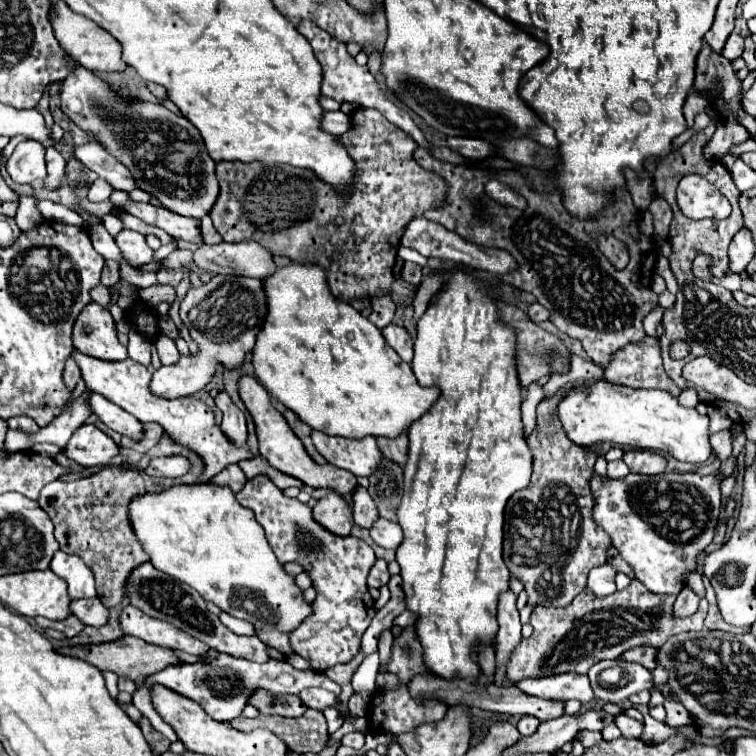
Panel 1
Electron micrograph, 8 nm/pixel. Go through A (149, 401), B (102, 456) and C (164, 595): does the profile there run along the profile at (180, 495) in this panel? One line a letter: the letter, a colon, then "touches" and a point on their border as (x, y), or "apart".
A: touches (203, 483)
B: apart
C: touches (178, 580)

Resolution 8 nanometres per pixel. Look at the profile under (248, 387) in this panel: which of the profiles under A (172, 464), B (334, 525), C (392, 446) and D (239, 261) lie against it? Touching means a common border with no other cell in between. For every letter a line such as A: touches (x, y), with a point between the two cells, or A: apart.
A: apart
B: touches (341, 497)
C: apart
D: apart

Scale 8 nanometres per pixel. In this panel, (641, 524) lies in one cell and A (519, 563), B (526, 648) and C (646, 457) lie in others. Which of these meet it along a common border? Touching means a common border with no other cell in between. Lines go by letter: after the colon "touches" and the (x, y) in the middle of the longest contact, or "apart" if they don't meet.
A: touches (593, 510)
B: touches (652, 591)
C: touches (648, 474)

